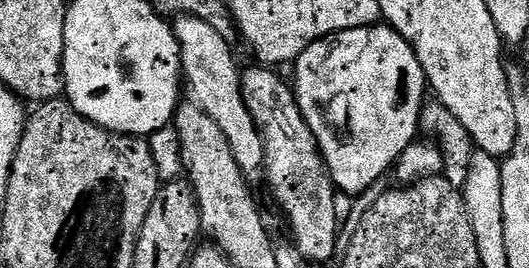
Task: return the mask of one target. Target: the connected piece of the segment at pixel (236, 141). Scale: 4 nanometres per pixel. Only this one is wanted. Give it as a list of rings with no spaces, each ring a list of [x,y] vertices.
[[[178,17],[172,23],[172,28],[181,49],[181,72],[187,83],[188,93],[190,90],[193,93],[190,95],[197,105],[207,112],[207,116],[211,116],[211,120],[215,120],[215,124],[219,124],[245,177],[250,180],[256,180],[257,177],[260,179],[265,169],[265,141],[261,138],[255,120],[243,100],[242,71],[237,70],[234,47],[202,18]]]

